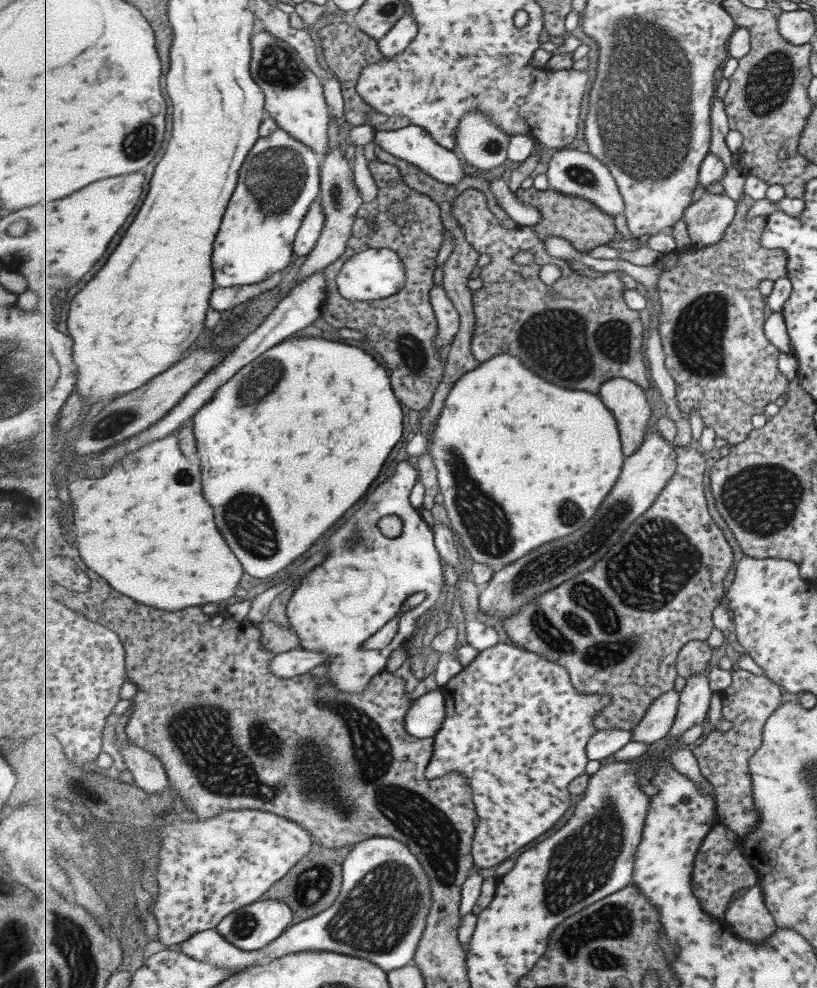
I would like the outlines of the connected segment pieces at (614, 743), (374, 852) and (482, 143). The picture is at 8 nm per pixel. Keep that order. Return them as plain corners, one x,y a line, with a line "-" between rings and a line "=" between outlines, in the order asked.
620,729
597,730
597,734
593,735
587,743
587,755
589,759
601,763
630,743
631,731
=
371,838
355,846
343,868
343,894
339,902
307,922
290,926
265,949
244,951
231,944
218,929
194,934
180,943
181,950
201,962
213,962
227,970
288,954
311,951
338,952
374,962
389,972
413,962
433,904
430,875
417,855
397,838
=
472,110
461,119
457,146
457,152
463,160
470,162
473,166
479,167
482,171
493,170
501,164
508,165
510,140
512,137
505,134
482,110

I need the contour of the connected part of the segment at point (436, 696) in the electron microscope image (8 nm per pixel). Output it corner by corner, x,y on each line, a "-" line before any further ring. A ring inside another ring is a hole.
441,689
429,690
409,706
407,731
419,739
434,738
445,721
445,696

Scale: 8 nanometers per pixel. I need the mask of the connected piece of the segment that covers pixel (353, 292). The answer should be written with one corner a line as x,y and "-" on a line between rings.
387,248
369,249
359,252
347,260
343,270
337,274
337,290
345,300
353,302
375,302
397,294
406,283
405,265
398,255

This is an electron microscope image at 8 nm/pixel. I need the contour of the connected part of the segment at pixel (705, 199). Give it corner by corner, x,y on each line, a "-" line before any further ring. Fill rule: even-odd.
724,193
703,196
687,208
682,220
687,224
693,247
711,247
723,240
738,211
738,201

